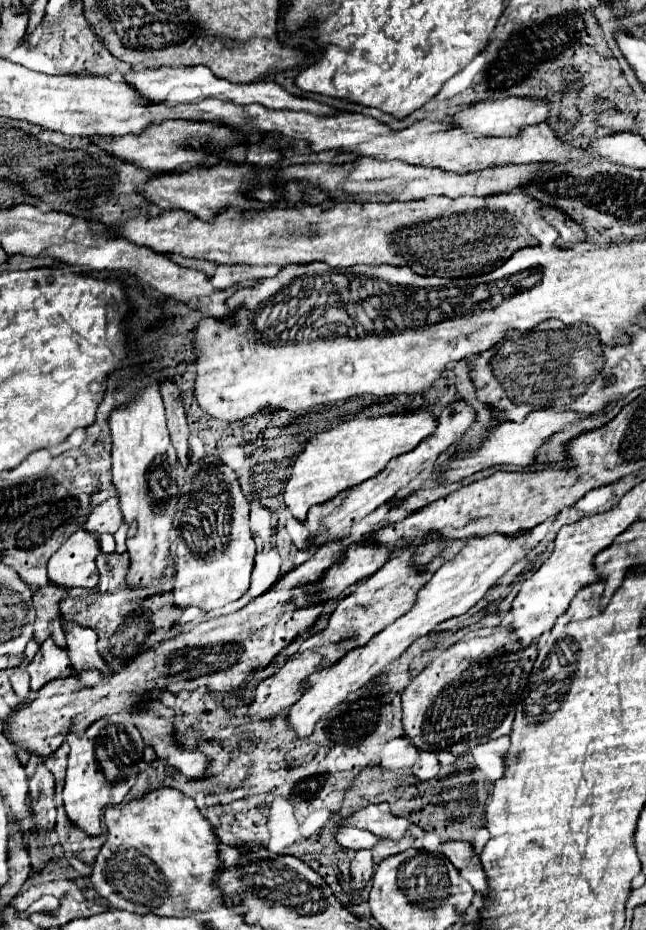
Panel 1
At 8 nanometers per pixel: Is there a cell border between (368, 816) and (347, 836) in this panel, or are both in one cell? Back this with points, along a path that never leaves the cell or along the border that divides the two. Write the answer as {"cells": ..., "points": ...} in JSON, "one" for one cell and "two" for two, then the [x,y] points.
{"cells":"two","points":[[342,826],[358,827],[359,829],[370,831],[371,833],[373,833],[373,835],[376,835],[378,838]]}

